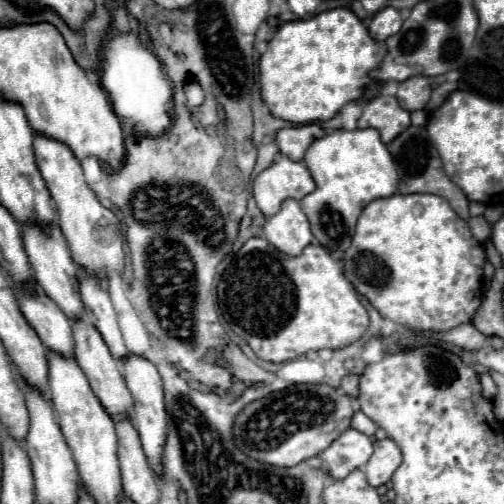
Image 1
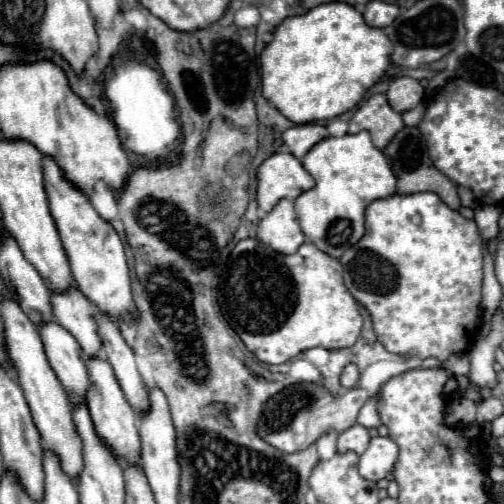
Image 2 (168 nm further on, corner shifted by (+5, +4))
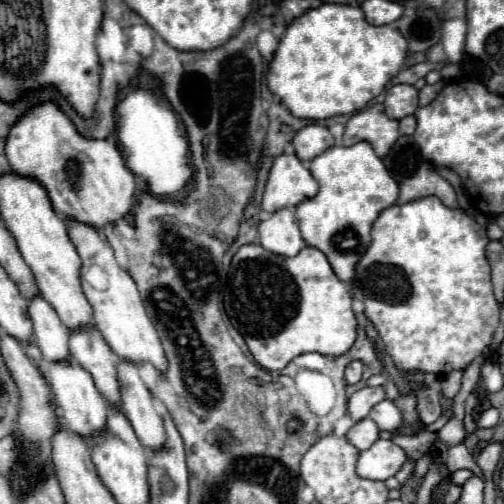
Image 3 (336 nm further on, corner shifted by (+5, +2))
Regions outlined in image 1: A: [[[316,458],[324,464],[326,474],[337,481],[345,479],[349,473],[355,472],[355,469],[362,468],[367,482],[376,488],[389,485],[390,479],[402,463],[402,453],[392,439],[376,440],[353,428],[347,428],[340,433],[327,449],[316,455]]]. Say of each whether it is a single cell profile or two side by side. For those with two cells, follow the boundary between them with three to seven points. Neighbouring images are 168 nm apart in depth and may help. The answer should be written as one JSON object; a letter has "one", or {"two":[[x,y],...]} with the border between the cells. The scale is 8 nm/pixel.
{"A":{"two":[[374,439],[372,442],[373,450],[365,464],[361,467]]}}

